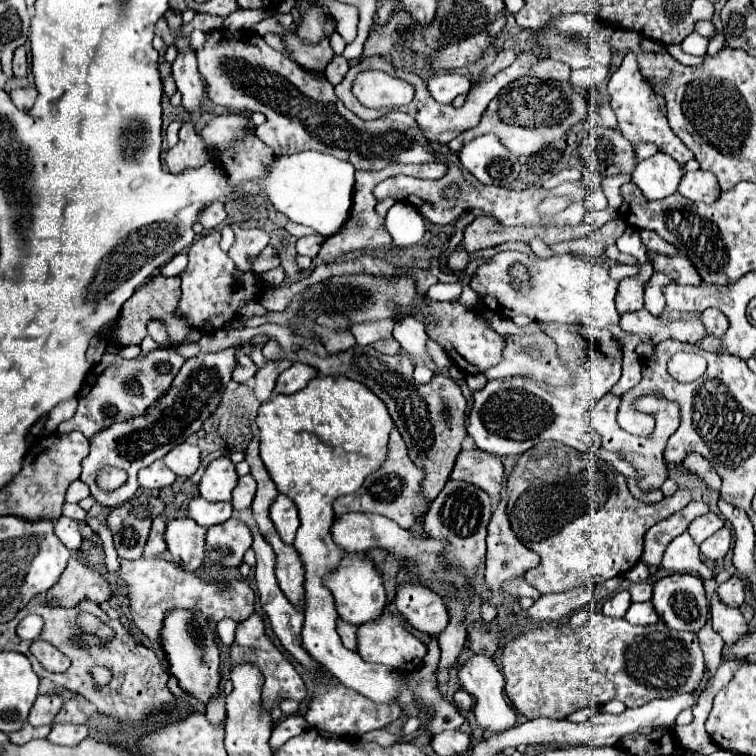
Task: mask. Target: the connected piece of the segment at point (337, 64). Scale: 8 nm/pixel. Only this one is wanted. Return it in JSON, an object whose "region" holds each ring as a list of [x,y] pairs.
{"region":[[[335,55],[333,63],[329,63],[329,67],[327,67],[327,81],[335,87],[337,83],[343,81],[347,71],[349,71],[349,61],[345,57],[341,57],[341,55]]]}

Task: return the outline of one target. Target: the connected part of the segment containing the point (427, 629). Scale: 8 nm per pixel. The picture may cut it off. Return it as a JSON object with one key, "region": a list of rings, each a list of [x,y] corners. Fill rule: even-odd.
{"region":[[[421,585],[399,587],[395,605],[409,625],[421,633],[439,635],[449,623],[449,611],[443,599]]]}

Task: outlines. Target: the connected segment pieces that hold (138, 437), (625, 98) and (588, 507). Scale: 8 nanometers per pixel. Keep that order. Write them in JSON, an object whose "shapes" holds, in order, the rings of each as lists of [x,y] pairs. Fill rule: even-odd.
{"shapes":[[[[241,343],[235,347],[229,347],[225,351],[199,353],[197,357],[187,359],[185,365],[179,369],[177,377],[173,379],[173,387],[159,401],[155,401],[153,407],[149,407],[145,415],[133,417],[125,423],[115,423],[91,439],[91,453],[83,461],[81,481],[91,487],[91,495],[101,505],[119,507],[119,505],[123,505],[123,501],[129,501],[135,495],[135,491],[139,489],[137,471],[141,467],[147,467],[153,461],[165,457],[165,453],[169,453],[169,449],[183,443],[189,435],[193,435],[201,429],[203,421],[217,409],[221,395],[231,379],[237,349],[241,349]],[[105,465],[125,469],[127,483],[115,491],[101,491],[95,483],[95,477]]],[[[627,53],[621,67],[611,75],[607,91],[611,95],[611,109],[617,115],[619,121],[619,131],[623,133],[625,139],[629,139],[633,145],[639,143],[655,143],[659,151],[671,155],[681,167],[693,159],[693,151],[671,131],[667,123],[667,109],[663,97],[659,97],[653,87],[647,83],[647,79],[639,71],[639,63],[635,53]]],[[[537,443],[533,449],[527,449],[507,477],[507,493],[507,515],[511,529],[525,547],[533,549],[541,557],[541,565],[525,573],[525,581],[541,593],[559,593],[581,585],[594,586],[625,575],[625,571],[629,571],[641,557],[645,531],[661,519],[671,517],[691,501],[691,493],[679,489],[671,499],[654,504],[641,503],[631,497],[625,477],[611,465],[599,459],[585,459],[583,453],[561,443]]]]}

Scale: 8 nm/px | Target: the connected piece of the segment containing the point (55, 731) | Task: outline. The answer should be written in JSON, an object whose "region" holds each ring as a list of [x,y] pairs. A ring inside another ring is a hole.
{"region":[[[53,725],[51,733],[47,735],[47,741],[55,745],[77,745],[89,735],[89,729],[85,725]]]}

